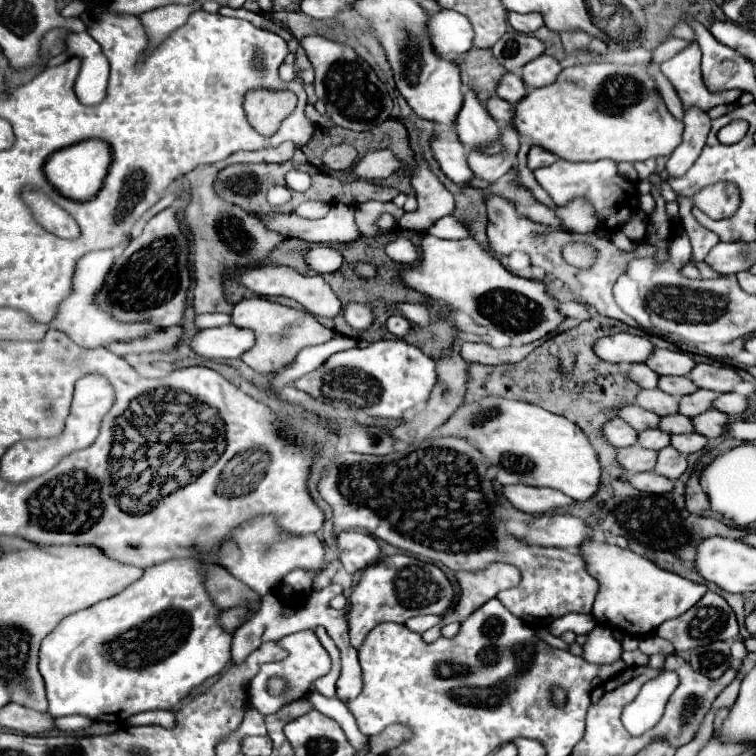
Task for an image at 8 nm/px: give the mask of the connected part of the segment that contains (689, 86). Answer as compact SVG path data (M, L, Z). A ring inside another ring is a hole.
M695 42L693 46L689 44L671 60L663 62L661 72L677 90L685 110L699 108L703 112L709 112L711 108L721 104L735 104L743 94L739 90L725 90L725 92L707 90L701 76L701 50Z

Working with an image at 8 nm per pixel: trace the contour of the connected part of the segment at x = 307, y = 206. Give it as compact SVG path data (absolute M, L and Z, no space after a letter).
M303 202L299 208L297 208L297 214L303 216L303 218L323 218L327 212L329 212L331 204L324 202Z

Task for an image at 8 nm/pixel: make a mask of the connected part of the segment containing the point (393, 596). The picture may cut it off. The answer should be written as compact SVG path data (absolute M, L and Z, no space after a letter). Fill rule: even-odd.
M405 554L381 558L379 562L373 562L363 570L359 582L355 584L355 588L349 596L351 644L355 648L359 648L365 634L381 622L405 624L407 618L417 616L417 614L441 616L451 608L451 602L453 602L453 586L449 582L449 578L437 566L421 562L421 560L417 560L413 556L405 556Z

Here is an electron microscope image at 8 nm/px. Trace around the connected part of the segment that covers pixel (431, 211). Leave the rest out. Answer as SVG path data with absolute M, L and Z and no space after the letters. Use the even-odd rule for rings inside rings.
M413 144L417 168L413 170L413 188L417 194L419 208L411 214L403 214L399 220L399 228L425 232L435 220L449 216L453 212L453 198L449 190L437 180L437 176L429 170L429 166L421 158L421 150Z

